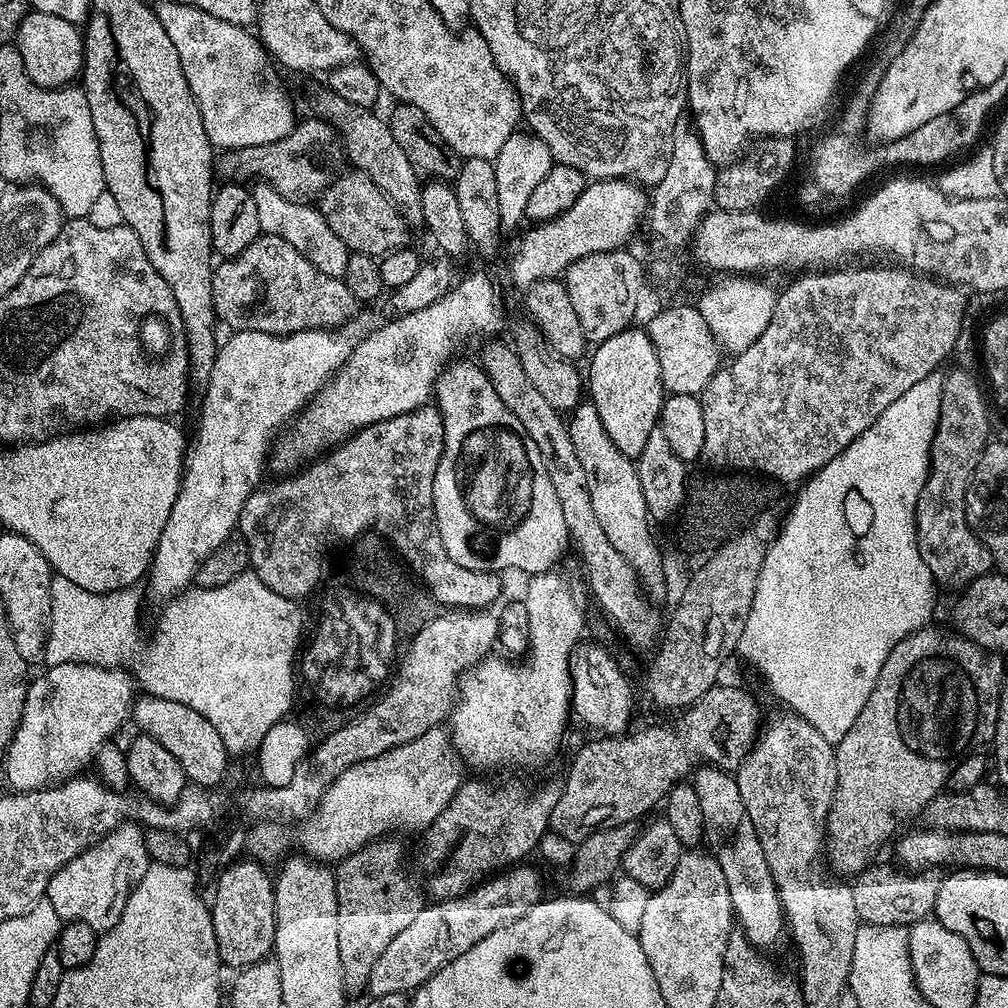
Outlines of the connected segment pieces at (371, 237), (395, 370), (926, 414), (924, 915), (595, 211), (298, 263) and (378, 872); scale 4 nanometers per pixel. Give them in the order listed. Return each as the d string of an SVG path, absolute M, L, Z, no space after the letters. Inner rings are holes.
M349 170L345 176L340 176L329 183L318 198L318 207L326 218L330 230L342 238L349 253L361 252L367 256L383 258L397 248L405 247L409 243L410 228L405 223L400 209L392 200L378 188L366 173Z
M480 272L463 280L464 277L438 302L422 310L397 315L395 317L397 320L388 321L382 328L375 327L365 336L360 345L350 354L346 363L336 371L336 375L321 388L318 395L291 421L287 431L273 443L270 449L271 471L273 468L274 471L280 472L279 474L295 473L305 462L311 462L335 448L352 433L371 424L398 418L402 414L410 414L414 410L425 407L433 399L436 382L449 367L453 359L451 356L459 350L460 343L467 336L472 336L475 332L502 331L504 300L500 297L495 282Z
M943 375L927 376L922 378L922 382L910 386L910 390L906 390L906 394L902 394L902 398L898 398L898 402L886 406L886 410L882 410L882 414L878 414L875 422L866 430L862 430L862 434L858 434L858 438L854 438L854 442L850 442L848 448L842 449L830 462L826 462L826 466L822 466L803 481L804 489L797 494L796 501L793 502L792 509L788 512L788 517L782 520L782 527L777 531L776 538L772 542L776 552L780 552L780 548L824 548L825 550L844 548L844 576L836 576L836 580L828 580L828 576L820 576L820 580L816 580L816 564L812 564L812 560L816 560L816 556L812 556L812 552L788 552L788 556L792 556L792 560L788 560L788 564L792 564L792 568L788 568L788 572L780 572L780 568L776 568L776 564L780 564L780 560L784 560L784 556L776 556L776 552L772 552L772 556L766 554L764 565L760 571L754 602L750 606L750 614L746 618L746 630L742 630L739 655L744 655L754 667L760 670L773 694L788 707L785 709L791 710L806 722L810 722L810 726L814 726L814 730L818 730L818 734L822 734L822 738L833 742L842 739L846 730L850 730L850 726L854 726L854 718L858 718L866 698L870 698L870 690L874 690L878 670L882 670L882 662L886 662L886 658L890 658L890 650L894 650L894 646L898 646L898 642L902 642L902 638L906 638L912 632L917 632L919 628L925 627L931 621L928 619L931 618L932 607L936 604L938 585L930 574L930 566L926 566L926 562L918 550L916 503L918 494L922 494L922 486L928 477L932 436L935 434L936 424L940 420L940 399L942 398L943 385Z
M875 866L869 867L867 870L859 873L851 881L852 893L854 894L854 910L858 910L861 921L865 924L873 924L874 926L898 926L899 928L908 928L911 925L916 924L920 920L927 920L935 913L936 899L938 898L938 886L942 879L942 872L940 868L925 868L923 870L899 870L895 872L892 868L875 868Z
M597 180L589 183L588 187L582 190L578 202L570 206L570 210L558 214L558 218L532 226L532 229L517 242L516 249L512 252L512 261L508 264L513 282L521 284L521 289L527 290L540 280L559 277L571 264L578 262L578 258L595 252L614 252L623 249L627 245L624 243L635 234L636 227L640 222L642 224L649 207L649 193L631 180Z
M260 235L242 254L221 259L215 265L212 274L212 293L214 294L214 310L221 321L229 324L229 329L243 330L249 328L255 332L265 332L275 336L289 336L304 328L338 328L347 324L357 315L358 301L345 286L339 276L322 274L318 266L314 266L286 238Z
M377 838L371 840L364 848L351 852L345 860L335 865L336 897L338 898L338 954L342 957L344 982L349 989L363 989L370 978L370 970L374 962L394 942L394 934L402 934L414 917L426 907L425 897L421 889L404 873L404 848L396 838Z

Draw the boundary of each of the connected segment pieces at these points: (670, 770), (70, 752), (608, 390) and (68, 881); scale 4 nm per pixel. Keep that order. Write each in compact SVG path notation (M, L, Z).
M723 684L711 688L701 700L691 705L677 724L656 724L645 732L633 731L623 736L592 738L596 740L582 745L568 768L568 776L563 777L562 798L558 798L554 814L550 814L549 829L562 838L579 842L611 825L639 821L639 816L646 815L655 804L657 807L668 795L668 791L675 784L681 783L697 766L725 770L739 768L758 739L762 719L760 720L760 712L750 693Z
M54 664L43 669L45 672L40 677L33 679L28 685L28 693L26 694L26 702L22 710L22 718L20 724L16 727L14 738L10 742L10 746L6 750L6 754L2 757L4 764L4 780L9 784L13 793L18 792L39 792L47 789L49 786L55 786L69 778L75 777L88 763L97 759L101 748L109 743L108 740L120 727L124 724L124 719L129 719L133 709L134 697L137 695L138 688L134 683L133 677L129 675L123 668L98 668L93 664Z
M630 326L595 345L588 372L586 368L586 392L598 410L598 418L602 418L602 426L606 426L606 434L610 434L610 442L633 458L642 454L650 434L658 427L666 395L658 354L647 331L636 327Z
M122 823L110 834L102 836L100 841L92 845L87 852L78 854L78 858L63 864L50 878L46 898L50 902L50 906L54 906L54 910L58 910L61 921L84 922L98 934L103 934L118 922L124 909L124 903L128 901L128 895L142 878L142 874L146 874L149 863L148 851L144 845L144 832L135 823Z

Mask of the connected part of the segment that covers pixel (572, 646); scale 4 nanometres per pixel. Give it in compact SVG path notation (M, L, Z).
M556 570L535 573L529 579L532 581L528 589L522 593L526 614L530 618L530 642L523 659L513 662L508 658L485 658L460 678L458 695L446 728L457 757L467 767L469 764L472 768L508 768L504 770L540 768L547 760L555 758L564 740L572 703L572 654L582 640L580 635L584 632L584 612L579 602L572 597L567 578L558 573Z

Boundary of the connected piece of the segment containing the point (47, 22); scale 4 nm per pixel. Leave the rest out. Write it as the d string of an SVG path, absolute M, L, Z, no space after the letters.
M29 11L22 18L14 41L26 74L43 88L63 88L84 71L84 38L77 25L66 22L66 18L54 18L54 14Z

